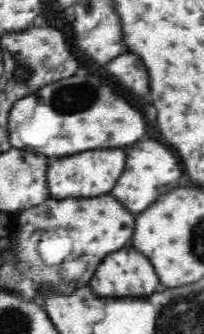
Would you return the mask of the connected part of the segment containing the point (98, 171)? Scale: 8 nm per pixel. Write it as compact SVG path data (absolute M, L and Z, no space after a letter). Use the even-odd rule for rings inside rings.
M91 149L62 157L48 169L50 195L54 199L64 197L96 197L96 193L110 193L118 183L126 163L126 153L122 149Z

